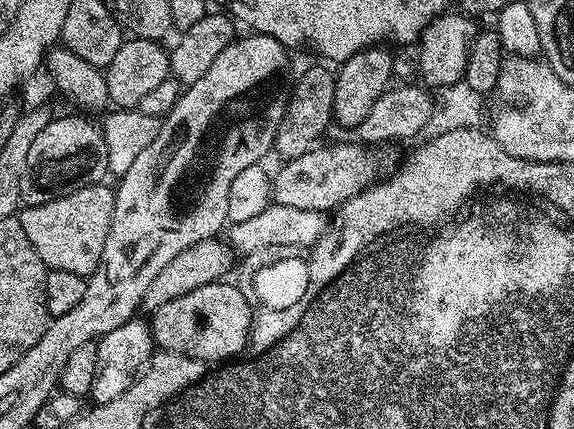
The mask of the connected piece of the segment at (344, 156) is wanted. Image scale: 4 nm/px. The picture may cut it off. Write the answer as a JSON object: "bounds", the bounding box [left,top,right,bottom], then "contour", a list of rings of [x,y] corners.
{"bounds":[272,141,382,212],"contour":[[[356,141],[349,143],[333,143],[330,147],[314,145],[302,156],[282,162],[277,175],[272,176],[272,202],[279,205],[287,205],[291,209],[311,209],[312,211],[332,212],[334,209],[345,203],[351,197],[355,197],[364,189],[372,187],[374,183],[382,178],[381,159],[376,155],[374,148],[369,145],[362,145]]]}

